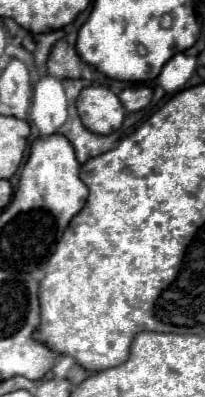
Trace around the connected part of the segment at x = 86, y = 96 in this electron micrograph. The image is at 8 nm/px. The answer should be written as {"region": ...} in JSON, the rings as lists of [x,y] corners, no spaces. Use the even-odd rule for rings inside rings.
{"region":[[[86,87],[78,95],[76,107],[84,127],[96,135],[110,135],[126,117],[120,99],[106,87]]]}

